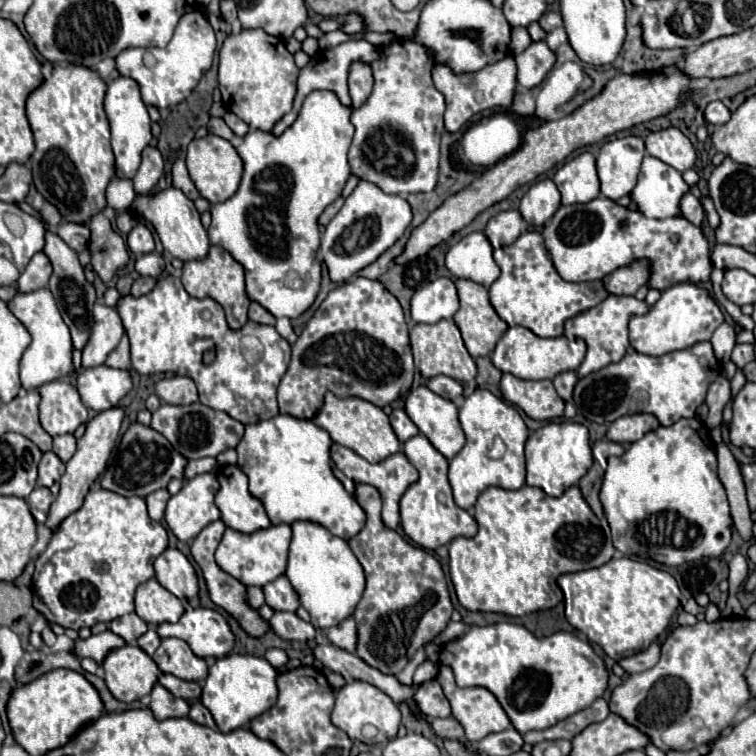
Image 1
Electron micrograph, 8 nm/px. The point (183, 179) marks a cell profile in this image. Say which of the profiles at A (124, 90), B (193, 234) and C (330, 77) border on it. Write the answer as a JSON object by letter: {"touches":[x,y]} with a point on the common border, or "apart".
{"A":"apart","B":{"touches":[183,193]},"C":"apart"}

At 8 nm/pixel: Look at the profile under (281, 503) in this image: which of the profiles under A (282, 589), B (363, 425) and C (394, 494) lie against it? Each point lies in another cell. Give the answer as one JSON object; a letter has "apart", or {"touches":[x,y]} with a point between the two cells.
{"A":"apart","B":{"touches":[324,430]},"C":{"touches":[329,453]}}

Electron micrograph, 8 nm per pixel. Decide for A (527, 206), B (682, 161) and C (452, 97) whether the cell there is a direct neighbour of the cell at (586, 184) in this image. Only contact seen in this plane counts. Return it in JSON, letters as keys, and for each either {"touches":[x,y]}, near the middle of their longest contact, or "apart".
{"A":{"touches":[557,189]},"B":"apart","C":"apart"}

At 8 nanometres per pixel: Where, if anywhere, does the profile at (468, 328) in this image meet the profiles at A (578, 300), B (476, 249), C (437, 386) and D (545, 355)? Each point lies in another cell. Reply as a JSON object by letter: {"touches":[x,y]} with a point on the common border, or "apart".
{"A":{"touches":[494,309]},"B":{"touches":[472,280]},"C":"apart","D":{"touches":[498,341]}}

